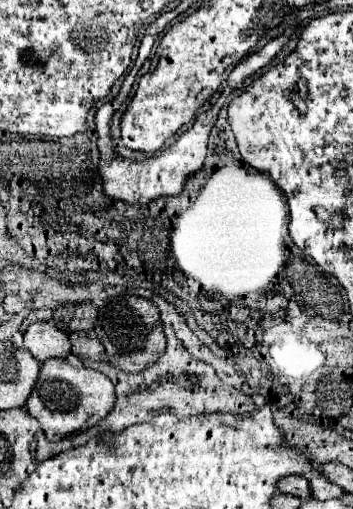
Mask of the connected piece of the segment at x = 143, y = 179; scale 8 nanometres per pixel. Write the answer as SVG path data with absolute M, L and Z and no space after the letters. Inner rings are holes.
M146 34L141 41L138 49L138 56L133 68L127 74L122 82L121 90L118 96L108 102L102 104L96 112L96 134L98 134L98 150L100 150L100 166L98 166L98 174L102 178L102 190L108 198L112 200L122 200L130 206L146 206L150 202L154 202L160 196L174 196L180 194L184 190L184 184L188 180L188 176L192 176L194 172L198 172L204 166L206 160L206 146L208 146L208 136L210 130L214 126L214 116L212 112L204 112L198 116L198 120L194 122L192 128L188 128L172 146L164 148L160 154L144 160L144 162L134 162L134 160L126 160L126 158L118 158L114 152L114 146L110 142L110 130L108 130L108 120L114 114L114 110L126 100L126 96L131 93L137 73L149 58L151 49L155 43L155 37Z

